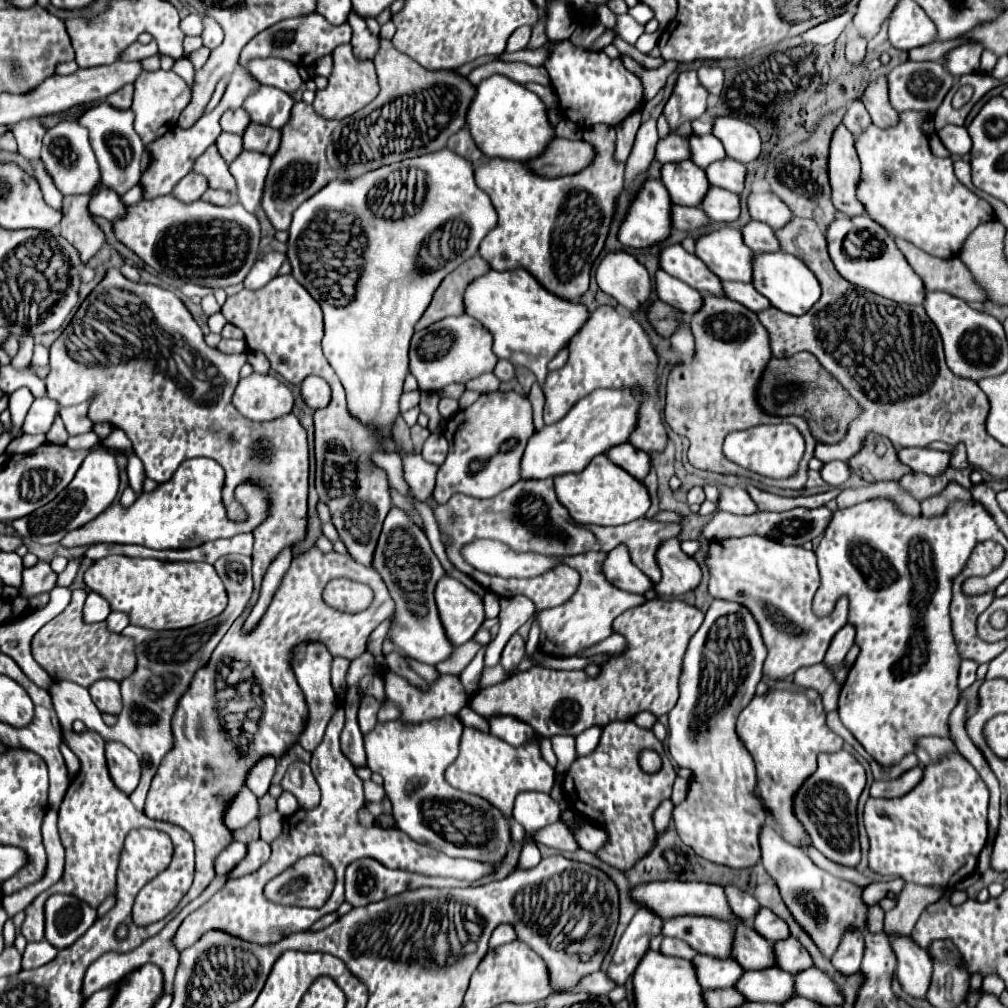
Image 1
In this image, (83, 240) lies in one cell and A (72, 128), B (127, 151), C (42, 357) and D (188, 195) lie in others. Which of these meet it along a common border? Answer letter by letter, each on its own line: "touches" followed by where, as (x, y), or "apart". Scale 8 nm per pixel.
A: touches (77, 194)
B: apart
C: apart
D: apart

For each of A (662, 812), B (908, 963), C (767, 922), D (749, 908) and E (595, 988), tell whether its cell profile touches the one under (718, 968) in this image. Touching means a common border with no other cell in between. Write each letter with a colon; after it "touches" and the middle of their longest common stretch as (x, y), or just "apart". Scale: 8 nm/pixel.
A: apart
B: apart
C: apart
D: apart
E: apart

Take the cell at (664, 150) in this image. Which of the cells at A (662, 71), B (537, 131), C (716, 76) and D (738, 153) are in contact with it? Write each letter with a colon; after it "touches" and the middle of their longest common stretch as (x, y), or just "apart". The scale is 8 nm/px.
A: apart
B: apart
C: apart
D: apart

